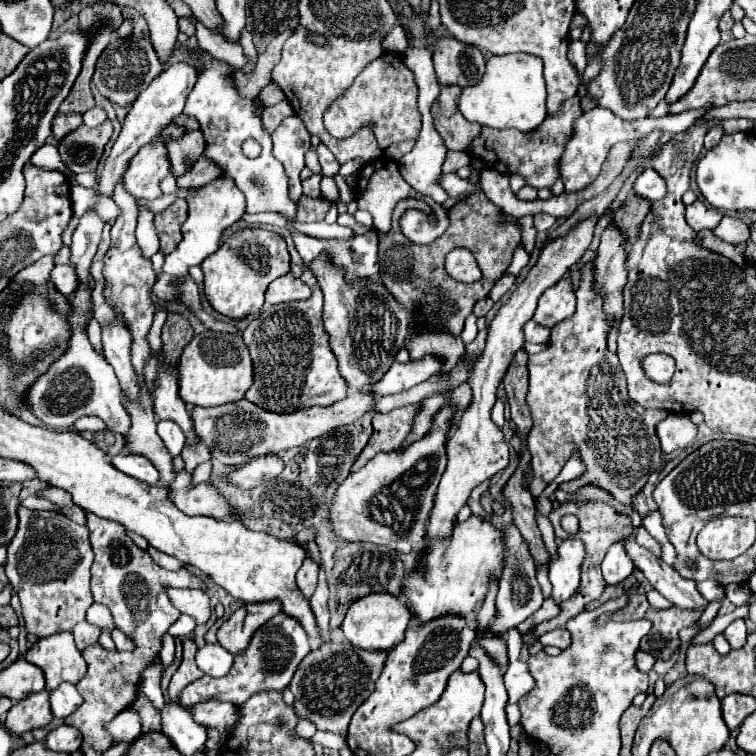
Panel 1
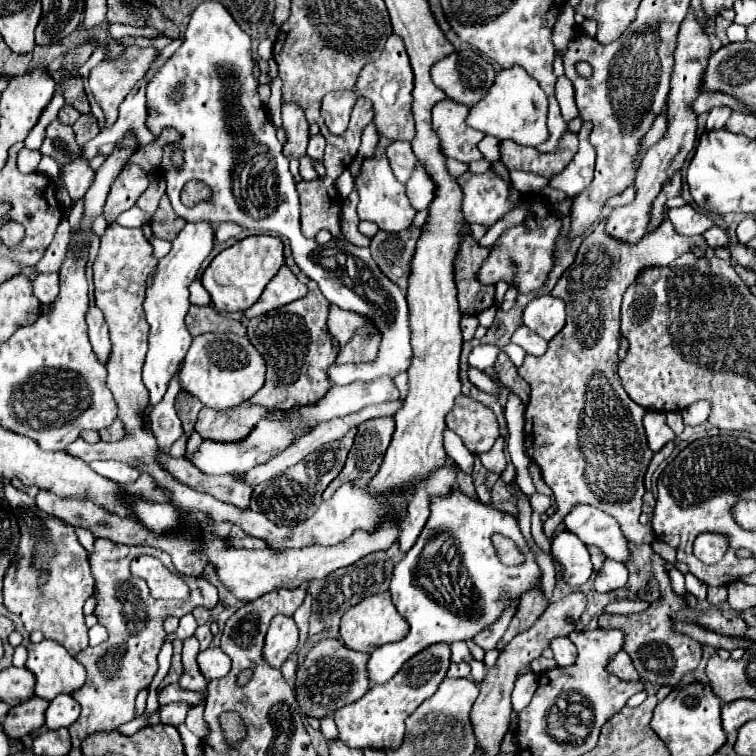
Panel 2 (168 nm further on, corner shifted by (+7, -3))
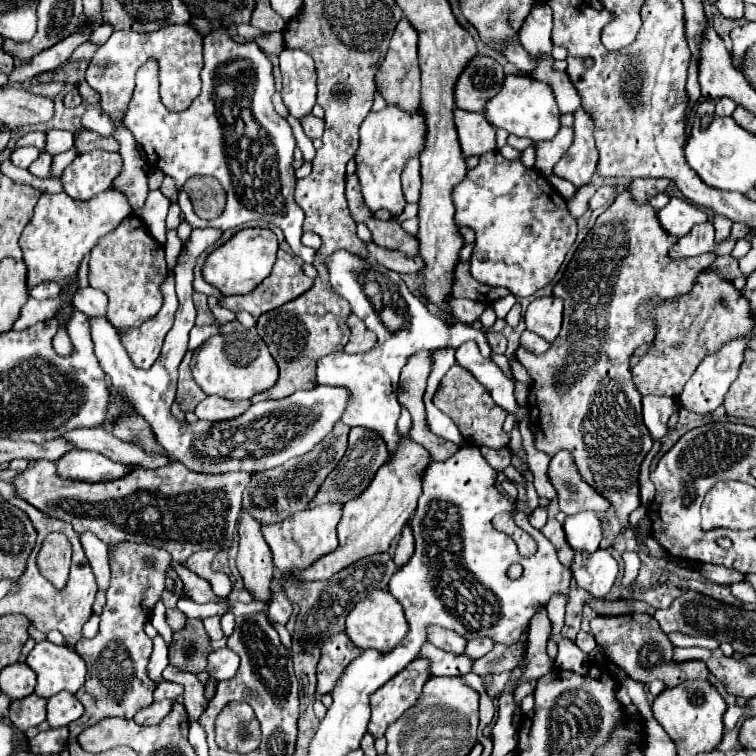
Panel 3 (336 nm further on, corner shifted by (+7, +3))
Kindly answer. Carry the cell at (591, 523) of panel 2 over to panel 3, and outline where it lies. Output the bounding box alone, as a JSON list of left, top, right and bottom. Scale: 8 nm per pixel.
[549,452,609,526]

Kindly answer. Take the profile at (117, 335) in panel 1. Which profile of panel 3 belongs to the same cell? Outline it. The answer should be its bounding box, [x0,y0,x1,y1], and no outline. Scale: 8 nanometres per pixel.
[73,286,107,318]

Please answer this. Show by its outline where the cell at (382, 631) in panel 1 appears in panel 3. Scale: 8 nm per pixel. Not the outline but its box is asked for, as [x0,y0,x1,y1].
[345,590,409,652]

